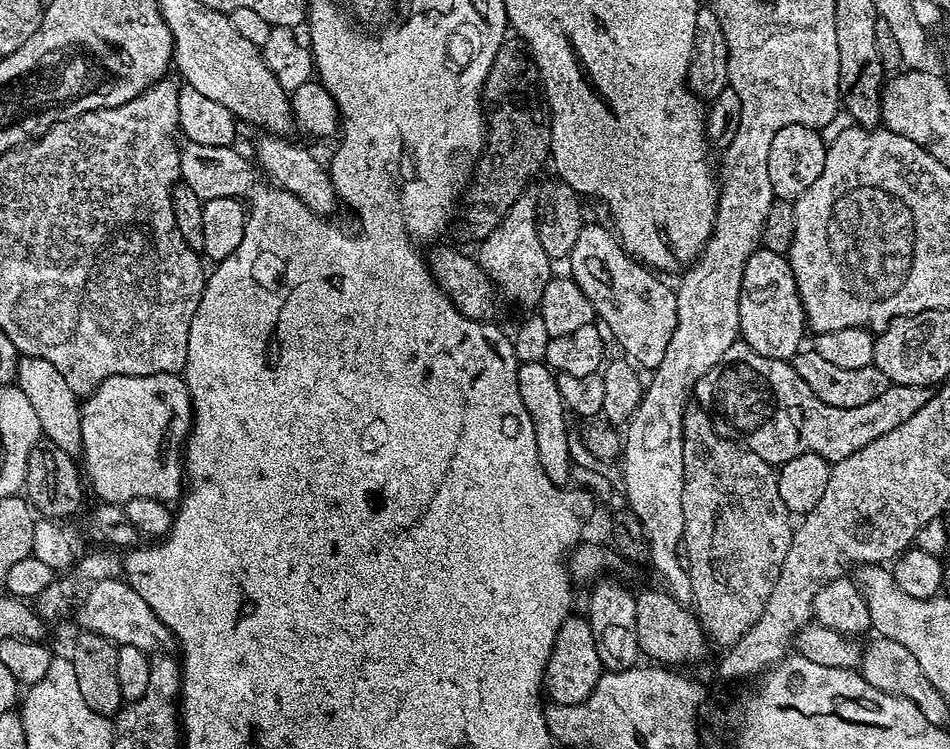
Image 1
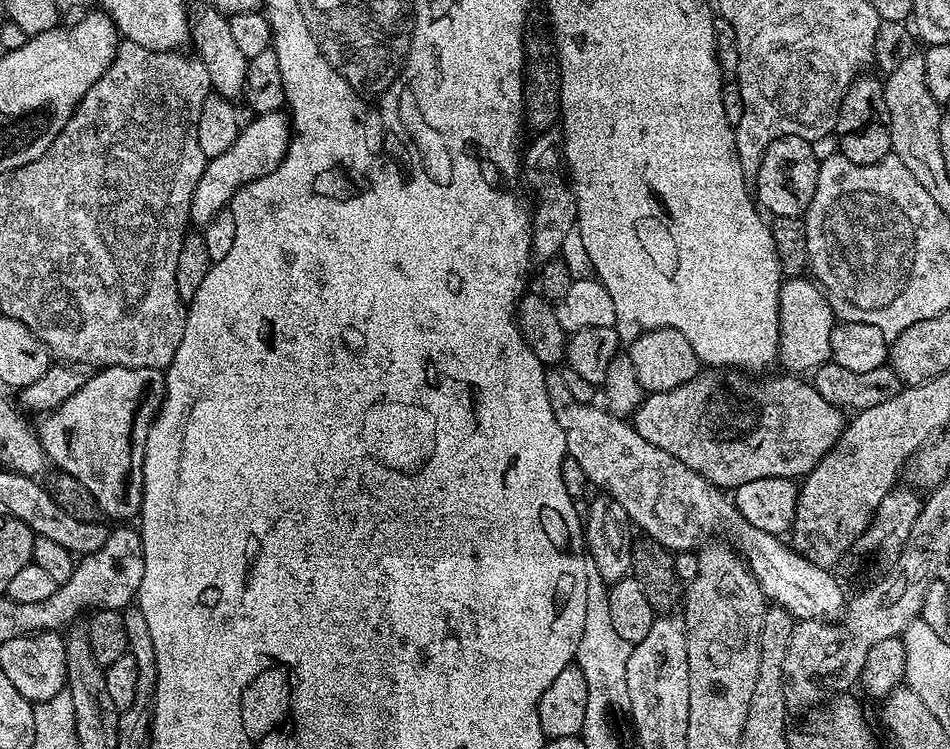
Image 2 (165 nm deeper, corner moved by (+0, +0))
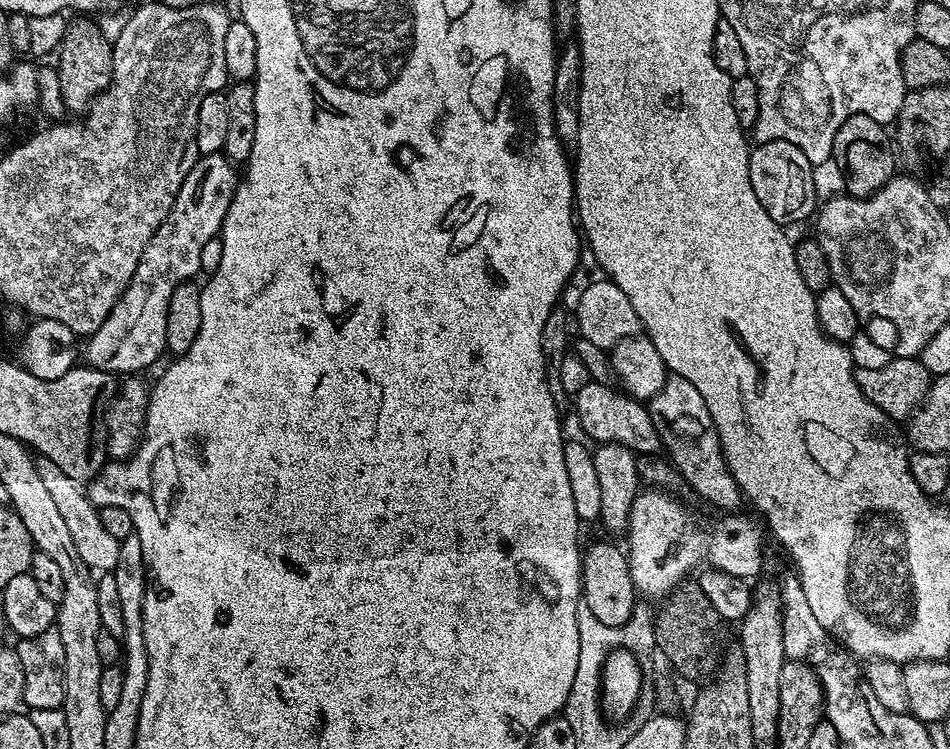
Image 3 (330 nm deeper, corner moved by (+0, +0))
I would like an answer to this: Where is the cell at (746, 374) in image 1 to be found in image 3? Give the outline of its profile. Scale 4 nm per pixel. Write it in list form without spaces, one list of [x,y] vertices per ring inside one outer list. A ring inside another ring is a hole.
[[[592,379],[586,386],[582,386],[582,390],[578,390],[574,398],[576,416],[580,419],[581,430],[589,436],[587,439],[596,440],[597,445],[622,444],[637,454],[656,451],[659,453],[662,448],[660,435],[652,425],[652,416],[647,407],[641,401],[612,387],[611,383],[600,384]]]

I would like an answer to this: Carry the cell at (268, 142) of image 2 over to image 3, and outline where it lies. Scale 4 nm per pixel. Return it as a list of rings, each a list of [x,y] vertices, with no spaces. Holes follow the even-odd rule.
[[[223,153],[200,156],[196,165],[186,174],[186,182],[182,182],[182,190],[178,190],[174,206],[170,214],[158,226],[158,230],[146,242],[142,250],[142,258],[130,278],[128,288],[117,300],[116,305],[110,310],[106,322],[98,326],[98,330],[87,337],[84,348],[84,356],[87,367],[96,368],[100,372],[111,372],[113,374],[140,374],[143,368],[148,368],[160,355],[166,352],[166,310],[170,306],[170,294],[180,284],[187,284],[193,278],[201,275],[200,263],[202,262],[202,249],[206,242],[217,239],[220,230],[224,226],[226,210],[236,193],[238,183],[238,172],[235,172],[233,161],[229,160]]]

